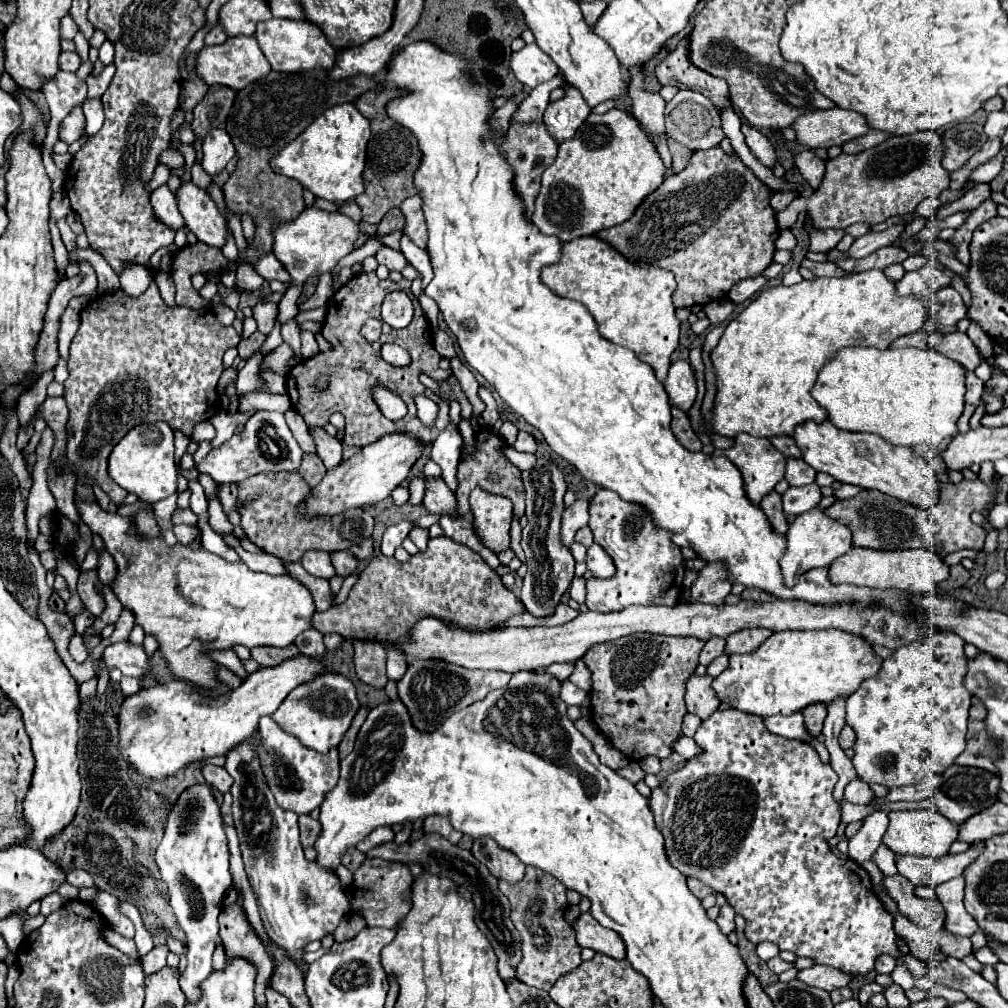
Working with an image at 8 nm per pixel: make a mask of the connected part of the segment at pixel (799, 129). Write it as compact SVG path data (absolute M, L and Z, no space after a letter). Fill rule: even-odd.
M842 108L808 112L800 116L792 128L798 134L798 142L812 150L842 146L844 142L860 138L872 130L864 116Z

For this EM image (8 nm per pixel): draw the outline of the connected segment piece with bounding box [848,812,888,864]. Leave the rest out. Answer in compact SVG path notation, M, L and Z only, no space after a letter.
M876 812L876 814L868 816L864 826L860 828L860 832L856 836L852 836L848 842L850 844L850 848L848 848L850 858L858 864L862 864L864 860L870 860L870 856L880 846L886 828L888 828L886 812Z

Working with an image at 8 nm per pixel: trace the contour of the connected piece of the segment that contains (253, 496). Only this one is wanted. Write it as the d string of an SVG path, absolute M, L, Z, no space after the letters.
M280 472L280 476L252 476L244 482L240 482L238 484L238 502L242 502L244 508L240 508L238 512L242 516L242 528L248 534L250 542L260 546L268 554L278 556L280 560L298 562L306 550L324 550L324 552L348 550L352 544L360 544L372 536L374 518L364 508L354 508L354 510L342 512L342 514L332 516L332 518L312 518L312 520L302 518L296 512L296 504L308 496L308 490L310 490L308 484L300 478L298 472Z

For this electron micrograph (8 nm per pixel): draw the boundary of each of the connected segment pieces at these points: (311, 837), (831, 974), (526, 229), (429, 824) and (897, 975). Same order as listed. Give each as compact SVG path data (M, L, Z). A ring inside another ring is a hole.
M300 816L300 840L304 850L312 850L312 844L320 832L320 822L310 816Z
M820 964L798 972L798 980L806 982L808 986L816 986L816 988L822 988L822 990L828 990L828 992L832 992L836 988L842 988L842 986L848 986L852 982L852 978L854 976L844 974L838 968L820 966Z
M418 40L392 56L378 90L390 86L408 90L408 94L392 98L386 104L386 112L394 122L414 134L422 152L420 168L414 174L414 188L422 198L428 224L428 256L434 270L434 278L424 292L438 304L470 368L478 370L496 388L500 398L526 422L536 426L548 446L576 466L586 480L614 490L626 502L640 504L650 514L656 528L664 528L672 534L676 546L682 548L690 544L706 564L720 562L726 568L726 580L730 584L758 588L778 600L802 600L820 606L884 606L896 614L914 616L920 610L914 598L922 594L832 584L828 568L808 570L798 576L794 588L786 588L780 568L780 558L786 552L786 536L774 532L762 508L748 500L740 470L726 456L686 450L670 428L670 402L656 372L630 350L600 336L596 320L580 302L562 298L540 282L540 268L562 258L564 242L556 236L542 234L538 226L528 220L524 200L514 186L514 168L500 152L506 136L498 136L490 126L490 118L496 112L492 92L486 84L468 78L464 70L468 68L466 64L470 64L468 58L446 52L430 40Z
M430 816L428 820L424 820L424 834L440 834L442 838L448 838L452 844L458 844L458 840L462 838L460 832L456 832L452 824L444 820L444 816Z
M902 958L896 960L896 970L894 970L890 976L892 976L892 980L894 980L896 984L900 984L904 990L908 990L908 988L914 986L914 976L910 974L910 970L908 970L908 966L904 964Z

